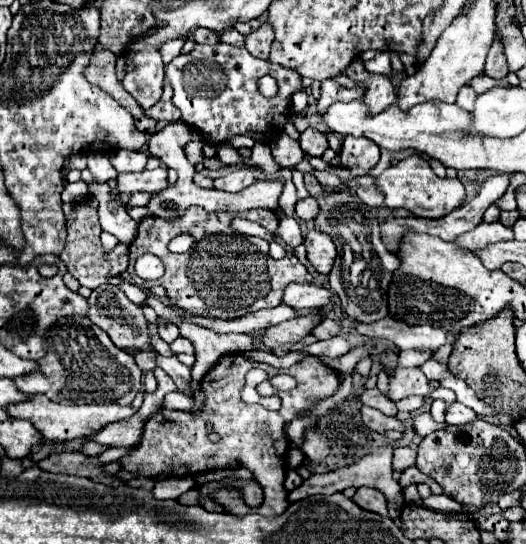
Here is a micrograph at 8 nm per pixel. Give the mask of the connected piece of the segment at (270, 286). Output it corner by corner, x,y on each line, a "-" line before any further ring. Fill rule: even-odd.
190,207
184,211
184,215
176,221
164,221
158,217
146,217
140,227
136,239
130,243
130,265
128,275
130,281
138,287
152,287
162,285
168,291
168,297
172,305
198,315
198,317
220,317
220,319
232,319
232,317
244,317
244,313
254,313
256,309
268,309
282,303
282,295
286,285
290,283
312,283
312,275
306,271
306,267
296,259
294,249
276,239
278,245
284,247
286,257
272,259
268,253
268,241
260,237
248,237
252,245
236,245
234,237
230,235
230,221
236,217
244,217
250,221
260,223
268,233
274,233
278,229
278,217
274,211
268,209
252,209
246,213
230,213
230,211
216,211
206,213
200,207
-
188,233
194,237
194,245
184,255
172,255
168,251
168,243
172,237
-
152,253
160,257
166,265
166,273
156,281
144,281
134,273
134,263
140,255

